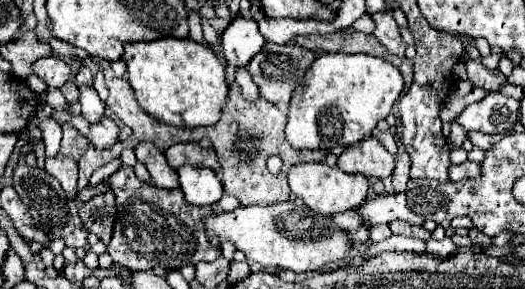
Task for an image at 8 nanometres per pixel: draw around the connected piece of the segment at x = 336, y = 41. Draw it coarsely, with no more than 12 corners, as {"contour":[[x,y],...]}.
{"contour":[[339,29],[329,36],[295,36],[299,46],[317,54],[365,53],[391,60],[369,35]]}

